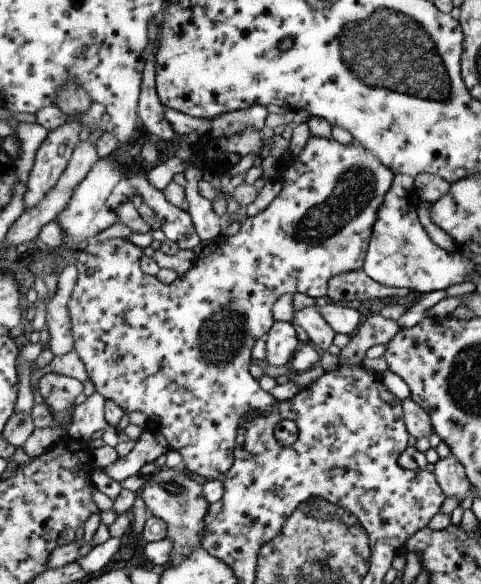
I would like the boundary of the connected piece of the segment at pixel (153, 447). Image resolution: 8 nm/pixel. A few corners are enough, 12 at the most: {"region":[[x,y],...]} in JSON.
{"region":[[145,430],[132,451],[106,470],[115,481],[140,475],[169,450],[162,433]]}

